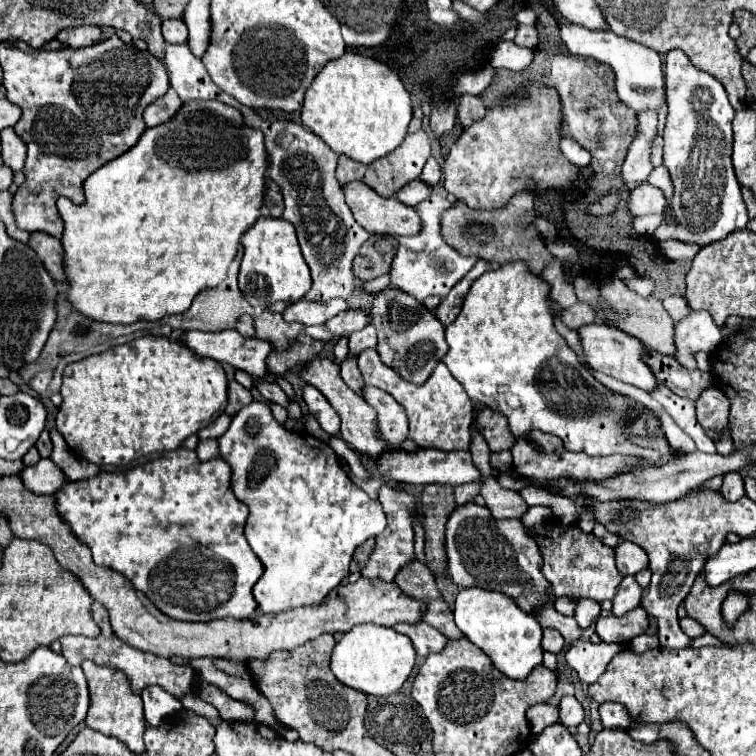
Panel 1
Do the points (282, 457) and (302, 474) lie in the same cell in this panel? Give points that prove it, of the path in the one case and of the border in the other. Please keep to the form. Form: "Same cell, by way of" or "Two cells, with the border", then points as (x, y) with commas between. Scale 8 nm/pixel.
Same cell, by way of (291, 470)

